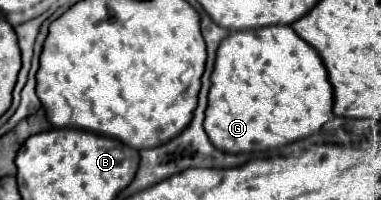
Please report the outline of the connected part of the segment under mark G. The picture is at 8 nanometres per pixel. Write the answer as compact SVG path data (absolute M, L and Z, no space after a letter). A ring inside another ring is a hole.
M277 24L229 34L217 50L215 70L211 76L213 84L209 90L209 106L205 110L205 132L209 140L219 150L239 154L271 150L311 136L333 118L333 88L327 74L317 50L301 40L291 26Z

